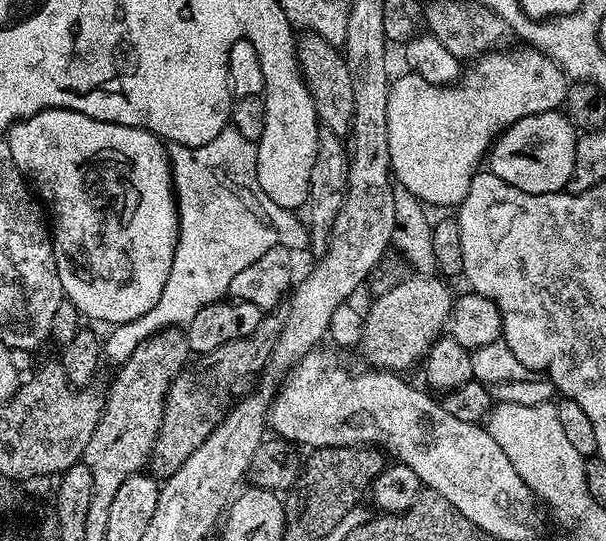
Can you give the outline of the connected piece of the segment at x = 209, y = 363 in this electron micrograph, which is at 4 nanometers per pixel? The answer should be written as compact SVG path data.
M282 308L263 313L260 328L256 328L252 336L220 344L220 348L216 348L216 352L212 352L203 361L206 363L203 364L200 374L179 373L170 385L170 391L166 393L160 432L148 463L151 475L162 480L169 478L176 472L176 468L180 468L180 464L184 464L184 460L188 460L192 452L196 452L196 448L200 448L200 444L204 444L204 440L208 440L210 433L224 417L224 405L222 406L221 400L217 398L222 386L228 385L229 382L242 382L252 374L259 375L270 365L272 348L276 348L276 340L280 340L280 332L284 332L285 319L286 311Z

